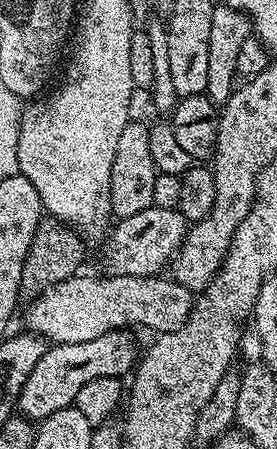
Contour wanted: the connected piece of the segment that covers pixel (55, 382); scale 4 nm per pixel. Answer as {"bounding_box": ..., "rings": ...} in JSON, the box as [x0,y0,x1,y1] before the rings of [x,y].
{"bounding_box":[16,330,135,420],"rings":[[[112,330],[103,336],[95,336],[95,340],[50,345],[43,360],[39,360],[39,364],[35,364],[35,369],[31,371],[31,376],[27,376],[27,384],[23,384],[16,409],[30,420],[40,420],[51,416],[51,412],[74,405],[83,384],[91,384],[91,380],[100,378],[121,378],[128,375],[135,366],[133,338],[129,334],[132,333]]]}

